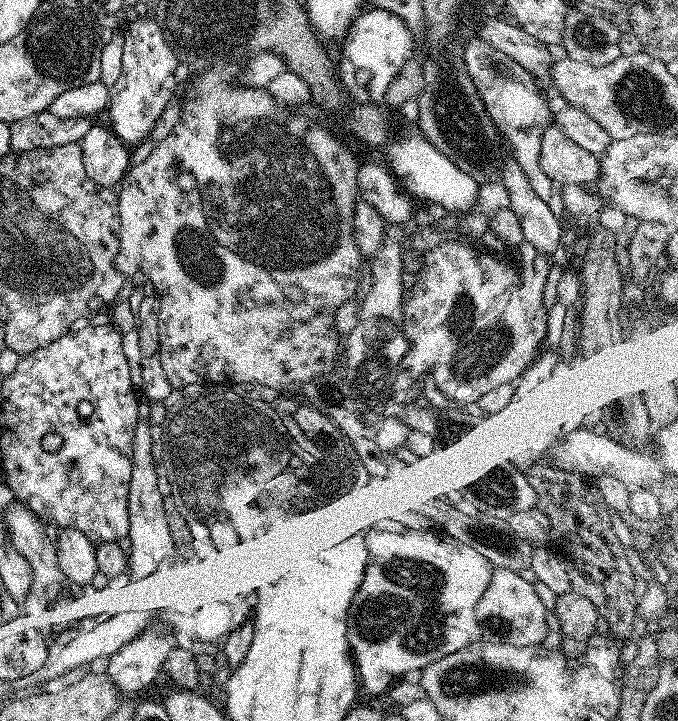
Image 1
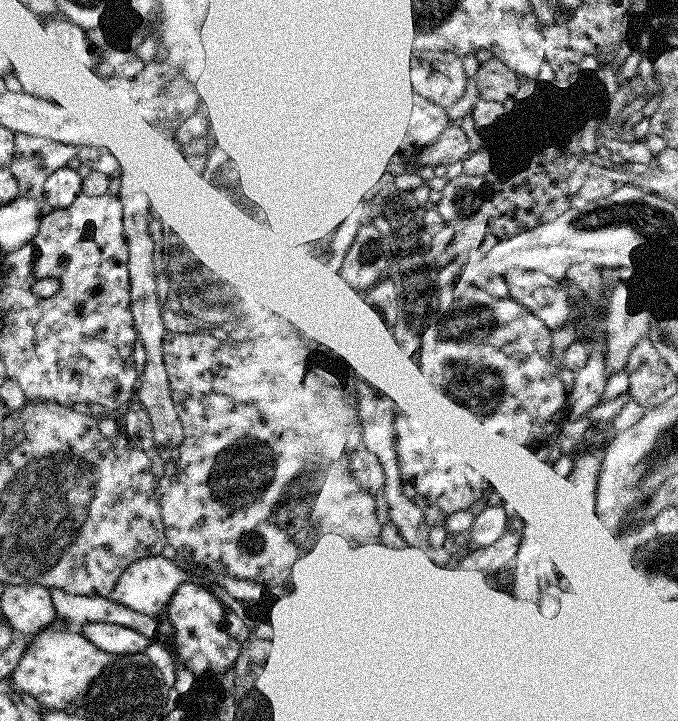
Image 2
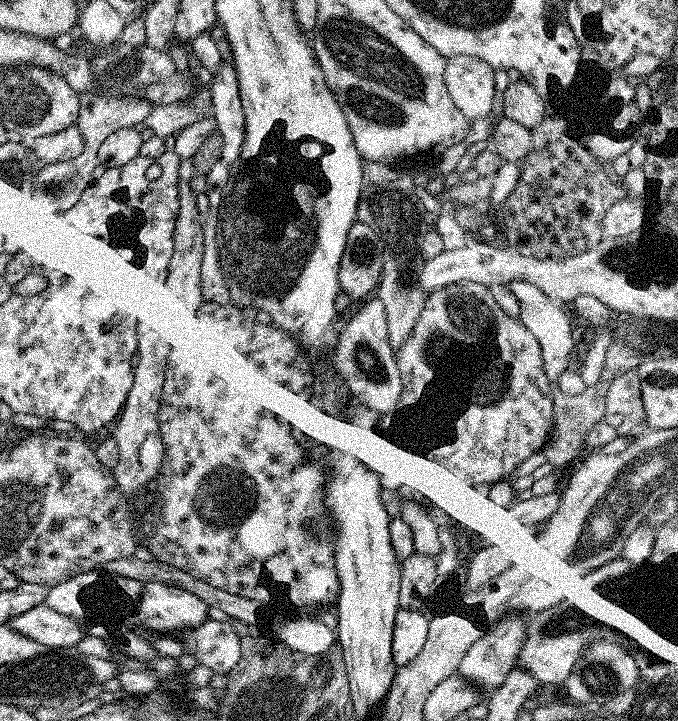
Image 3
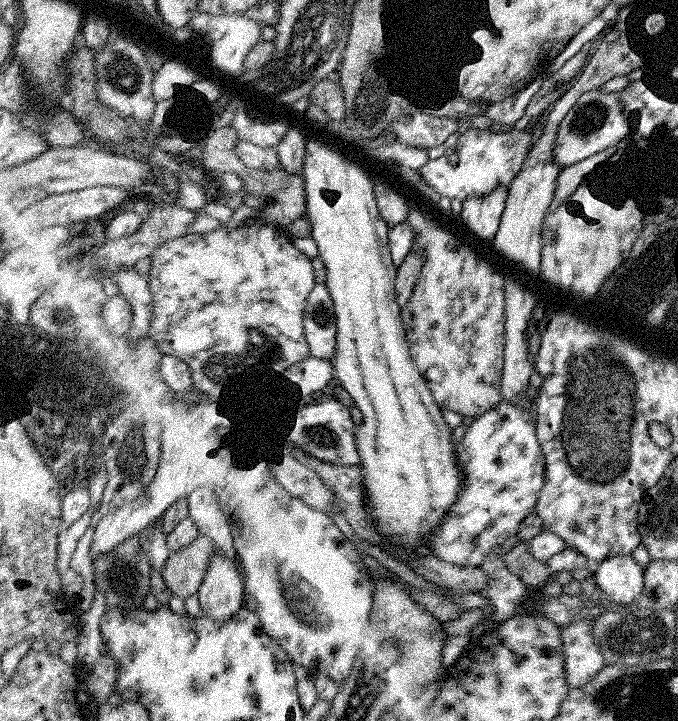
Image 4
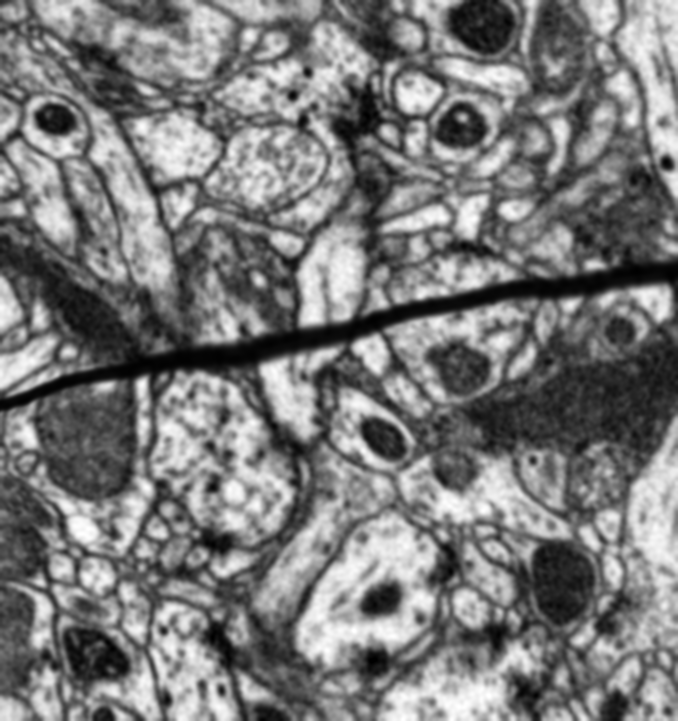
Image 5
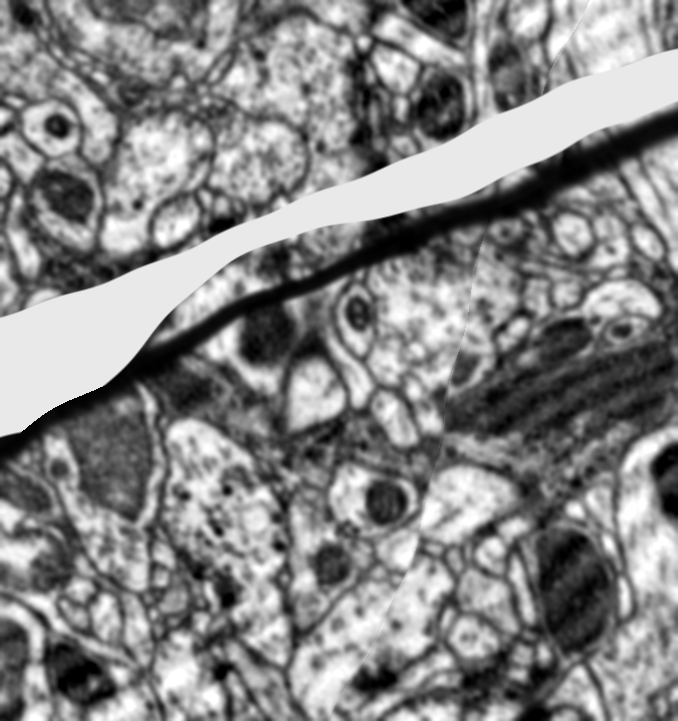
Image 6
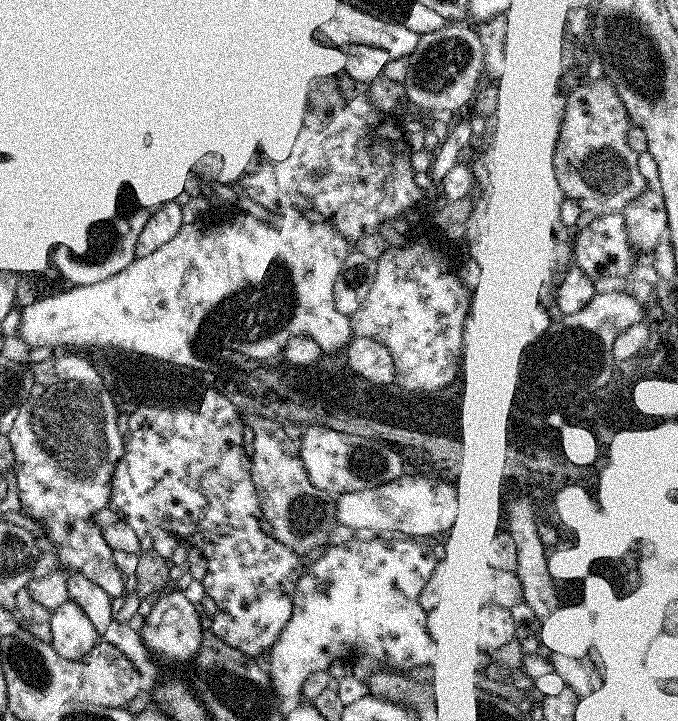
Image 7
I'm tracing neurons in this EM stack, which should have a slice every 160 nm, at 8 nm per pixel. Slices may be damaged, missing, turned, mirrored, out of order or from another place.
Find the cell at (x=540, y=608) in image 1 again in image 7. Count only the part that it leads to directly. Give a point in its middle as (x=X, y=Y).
(x=490, y=628)

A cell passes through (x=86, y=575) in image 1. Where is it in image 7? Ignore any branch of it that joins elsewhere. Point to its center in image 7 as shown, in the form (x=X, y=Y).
(x=73, y=636)

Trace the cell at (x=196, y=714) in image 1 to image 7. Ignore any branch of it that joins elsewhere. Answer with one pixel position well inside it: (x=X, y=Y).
(x=83, y=591)

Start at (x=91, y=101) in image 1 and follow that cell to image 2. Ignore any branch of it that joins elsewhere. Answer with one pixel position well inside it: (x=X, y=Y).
(x=109, y=636)

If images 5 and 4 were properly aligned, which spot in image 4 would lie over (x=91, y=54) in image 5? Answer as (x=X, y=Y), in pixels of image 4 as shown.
(x=564, y=49)

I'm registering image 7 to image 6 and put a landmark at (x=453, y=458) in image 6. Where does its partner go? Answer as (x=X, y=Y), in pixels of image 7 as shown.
(x=434, y=461)

